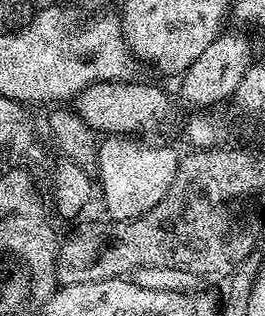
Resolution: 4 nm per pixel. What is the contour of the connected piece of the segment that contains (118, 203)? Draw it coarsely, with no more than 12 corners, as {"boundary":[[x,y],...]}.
{"boundary":[[105,150],[105,216],[143,217],[172,187],[177,152]]}

